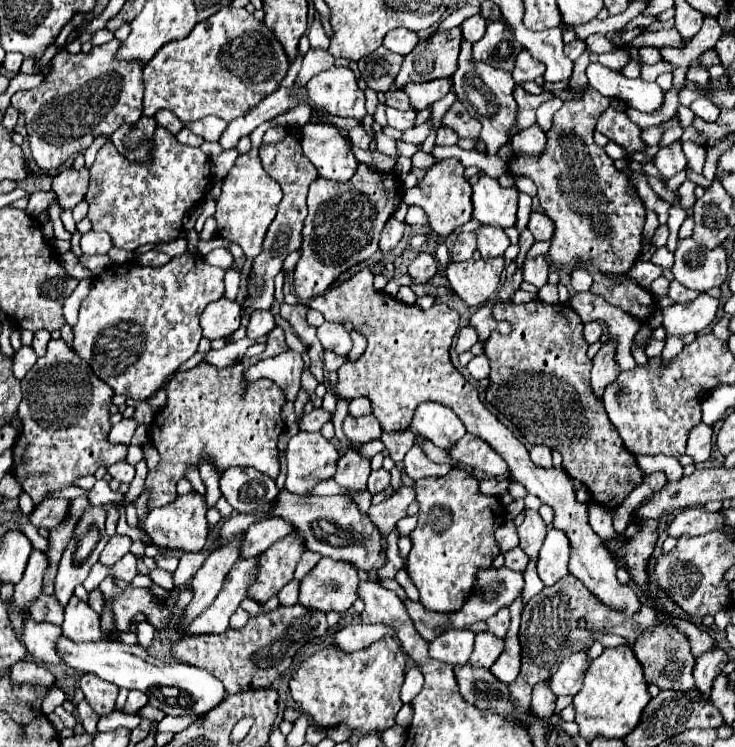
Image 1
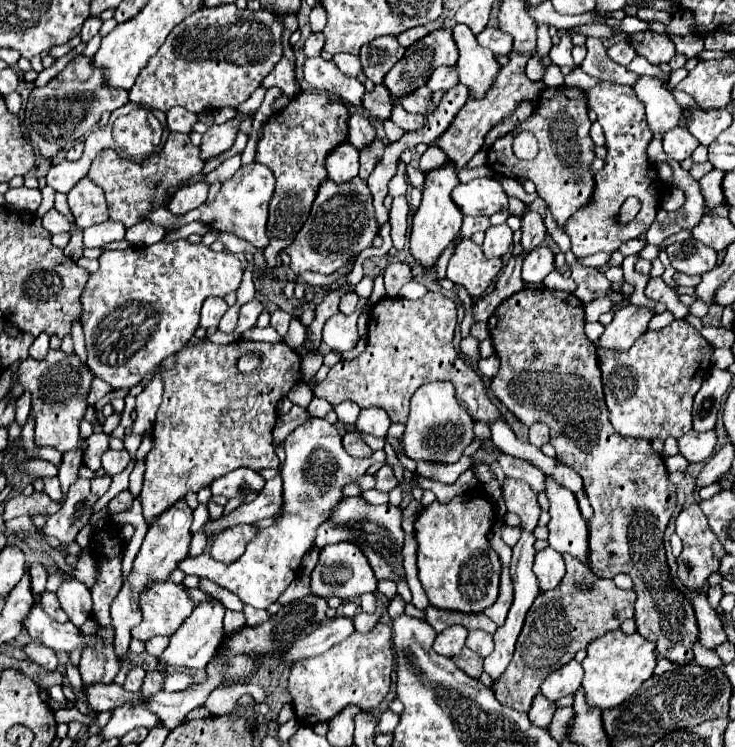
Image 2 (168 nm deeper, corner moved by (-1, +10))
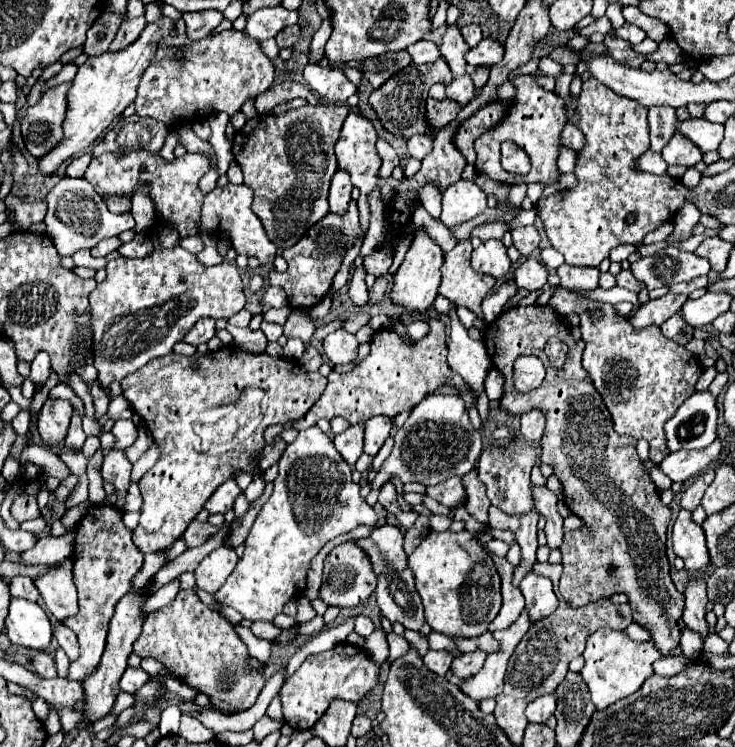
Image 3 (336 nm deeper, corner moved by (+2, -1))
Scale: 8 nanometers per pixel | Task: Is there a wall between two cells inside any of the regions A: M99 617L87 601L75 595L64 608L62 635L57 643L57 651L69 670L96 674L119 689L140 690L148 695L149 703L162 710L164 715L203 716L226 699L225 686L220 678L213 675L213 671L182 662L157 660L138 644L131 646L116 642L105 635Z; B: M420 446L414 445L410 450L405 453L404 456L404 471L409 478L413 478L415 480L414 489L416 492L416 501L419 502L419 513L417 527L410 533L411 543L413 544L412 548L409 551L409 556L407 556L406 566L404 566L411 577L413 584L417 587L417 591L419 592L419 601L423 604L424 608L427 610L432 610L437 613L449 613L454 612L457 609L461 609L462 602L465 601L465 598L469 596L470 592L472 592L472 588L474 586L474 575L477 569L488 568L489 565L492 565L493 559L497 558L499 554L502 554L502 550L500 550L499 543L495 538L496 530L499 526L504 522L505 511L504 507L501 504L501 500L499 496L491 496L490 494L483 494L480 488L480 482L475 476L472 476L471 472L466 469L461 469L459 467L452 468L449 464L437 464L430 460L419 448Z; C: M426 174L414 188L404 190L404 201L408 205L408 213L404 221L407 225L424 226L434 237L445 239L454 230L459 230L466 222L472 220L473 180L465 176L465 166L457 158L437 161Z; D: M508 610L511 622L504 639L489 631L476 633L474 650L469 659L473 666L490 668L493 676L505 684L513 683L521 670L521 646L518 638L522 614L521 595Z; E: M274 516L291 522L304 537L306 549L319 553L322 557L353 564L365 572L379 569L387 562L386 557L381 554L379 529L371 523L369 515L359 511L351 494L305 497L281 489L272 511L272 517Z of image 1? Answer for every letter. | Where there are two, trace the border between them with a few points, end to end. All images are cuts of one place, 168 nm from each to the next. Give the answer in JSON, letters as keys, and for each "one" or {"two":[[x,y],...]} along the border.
{"A":{"two":[[61,635],[75,642],[110,639]]},"B":{"two":[[452,469],[439,476],[422,477],[415,481]]},"C":{"two":[[408,206],[418,205],[424,211],[428,219],[427,227]]},"D":{"two":[[504,639],[501,653],[490,666],[490,669]]},"E":"one"}

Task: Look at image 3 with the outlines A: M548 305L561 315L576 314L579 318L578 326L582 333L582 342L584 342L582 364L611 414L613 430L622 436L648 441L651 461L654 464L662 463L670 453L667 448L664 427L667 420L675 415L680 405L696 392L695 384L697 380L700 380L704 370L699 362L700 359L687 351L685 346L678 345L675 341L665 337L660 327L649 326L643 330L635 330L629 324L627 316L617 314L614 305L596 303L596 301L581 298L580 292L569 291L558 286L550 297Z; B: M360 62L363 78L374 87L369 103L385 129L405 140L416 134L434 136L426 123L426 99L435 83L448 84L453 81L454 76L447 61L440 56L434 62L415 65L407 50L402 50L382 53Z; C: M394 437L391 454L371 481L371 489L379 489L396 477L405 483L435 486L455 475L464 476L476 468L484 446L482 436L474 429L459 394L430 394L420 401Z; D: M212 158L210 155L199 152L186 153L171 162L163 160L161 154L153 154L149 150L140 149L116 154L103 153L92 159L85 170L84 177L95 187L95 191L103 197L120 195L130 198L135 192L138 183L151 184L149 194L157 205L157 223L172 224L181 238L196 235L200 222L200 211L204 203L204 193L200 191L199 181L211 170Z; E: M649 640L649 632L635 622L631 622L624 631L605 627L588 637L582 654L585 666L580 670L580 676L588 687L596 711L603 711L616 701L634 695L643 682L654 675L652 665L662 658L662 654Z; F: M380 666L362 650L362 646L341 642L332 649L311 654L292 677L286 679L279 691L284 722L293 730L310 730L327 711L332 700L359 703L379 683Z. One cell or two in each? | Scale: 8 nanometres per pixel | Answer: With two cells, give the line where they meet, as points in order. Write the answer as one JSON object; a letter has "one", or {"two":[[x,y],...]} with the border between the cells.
{"A":"one","B":{"two":[[411,62],[392,75],[374,88]]},"C":"one","D":"one","E":{"two":[[624,631],[635,641],[648,641]]},"F":"one"}

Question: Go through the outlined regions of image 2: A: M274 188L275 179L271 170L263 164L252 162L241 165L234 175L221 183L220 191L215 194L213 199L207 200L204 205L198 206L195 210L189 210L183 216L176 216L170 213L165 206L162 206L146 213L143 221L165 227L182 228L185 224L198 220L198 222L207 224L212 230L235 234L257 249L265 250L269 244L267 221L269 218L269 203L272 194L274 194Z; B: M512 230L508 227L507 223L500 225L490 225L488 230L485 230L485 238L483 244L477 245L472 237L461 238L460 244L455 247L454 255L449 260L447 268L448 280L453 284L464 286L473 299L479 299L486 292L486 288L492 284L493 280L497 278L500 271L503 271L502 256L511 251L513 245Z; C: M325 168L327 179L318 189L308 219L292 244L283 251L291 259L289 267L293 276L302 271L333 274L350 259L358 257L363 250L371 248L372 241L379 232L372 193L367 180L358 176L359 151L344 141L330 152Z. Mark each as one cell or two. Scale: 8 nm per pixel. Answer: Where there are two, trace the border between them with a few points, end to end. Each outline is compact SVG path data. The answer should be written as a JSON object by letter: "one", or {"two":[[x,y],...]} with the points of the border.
{"A":"one","B":{"two":[[481,245],[481,250],[486,257],[500,257]]},"C":{"two":[[357,175],[343,183],[336,183],[329,178],[327,179]]}}

